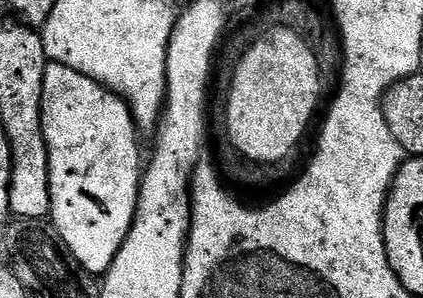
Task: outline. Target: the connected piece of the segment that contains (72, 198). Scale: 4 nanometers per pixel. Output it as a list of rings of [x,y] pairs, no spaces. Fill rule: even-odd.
[[[55,63],[45,64],[44,82],[42,83],[42,103],[40,104],[40,122],[44,133],[44,148],[48,159],[48,203],[50,206],[50,225],[57,237],[60,238],[65,249],[71,253],[72,258],[83,269],[93,275],[103,275],[114,263],[122,243],[132,226],[132,220],[136,214],[136,201],[140,198],[140,179],[142,176],[142,157],[140,161],[140,149],[136,146],[135,122],[132,119],[132,110],[123,97],[116,96],[111,89],[105,89],[94,79],[82,75],[65,65]]]

